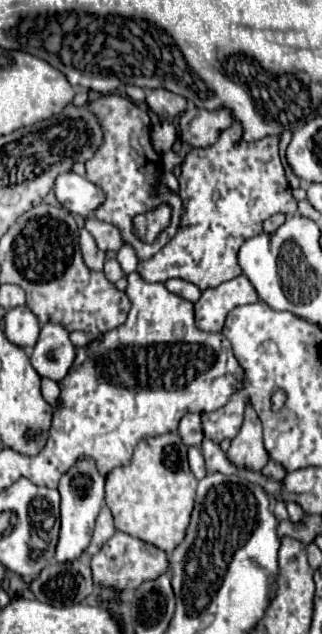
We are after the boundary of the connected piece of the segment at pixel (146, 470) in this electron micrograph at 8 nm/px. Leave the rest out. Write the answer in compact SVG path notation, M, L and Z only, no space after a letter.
M172 431L162 437L148 437L140 441L134 449L130 465L112 469L112 473L106 477L106 505L114 515L118 531L138 537L170 555L186 535L196 485L198 481L188 467L186 445L178 433Z

